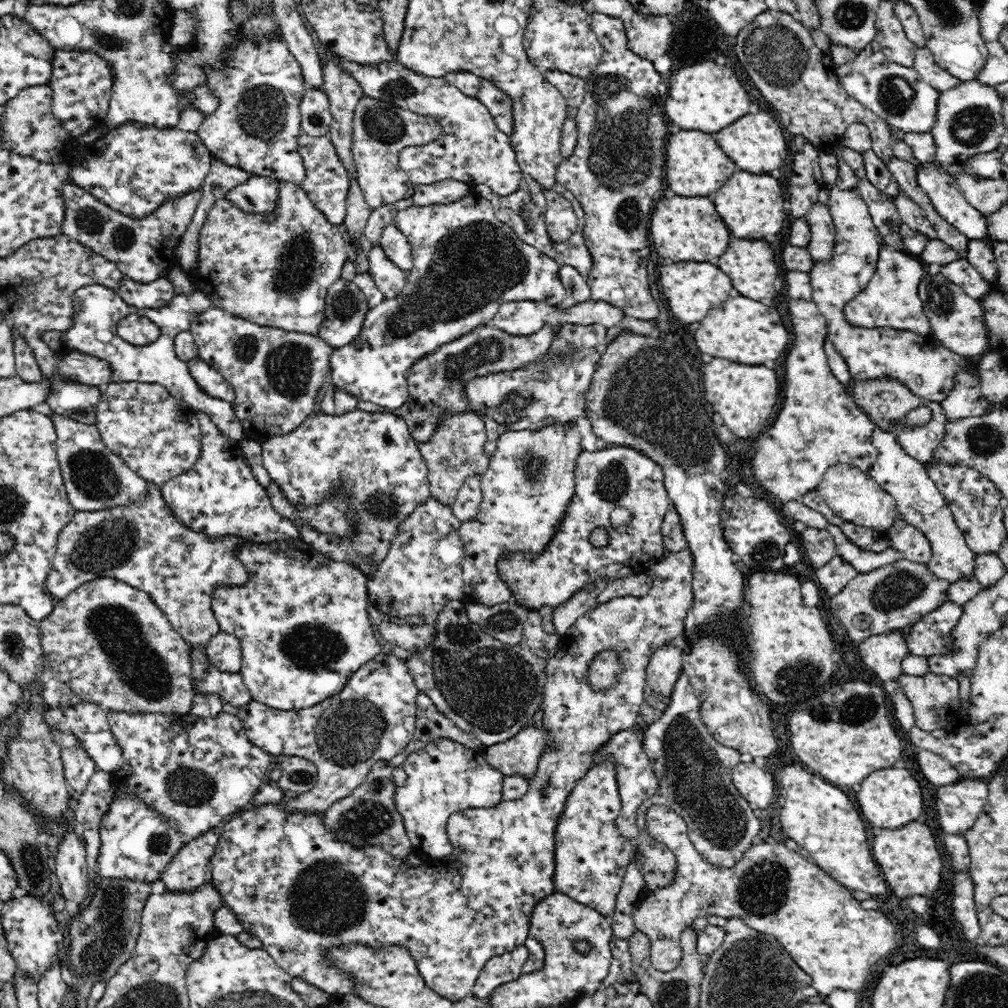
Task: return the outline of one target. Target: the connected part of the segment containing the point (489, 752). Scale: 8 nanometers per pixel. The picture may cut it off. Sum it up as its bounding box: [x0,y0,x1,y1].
[486,725,548,780]

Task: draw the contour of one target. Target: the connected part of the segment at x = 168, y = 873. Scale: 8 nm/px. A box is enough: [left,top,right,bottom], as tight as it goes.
[159,832,219,891]

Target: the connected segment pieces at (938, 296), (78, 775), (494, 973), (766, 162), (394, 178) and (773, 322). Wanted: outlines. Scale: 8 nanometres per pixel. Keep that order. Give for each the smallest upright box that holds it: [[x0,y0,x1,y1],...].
[[918,276,988,356],[51,725,97,794],[472,944,529,997],[715,111,788,172],[352,95,443,210],[696,293,790,364]]

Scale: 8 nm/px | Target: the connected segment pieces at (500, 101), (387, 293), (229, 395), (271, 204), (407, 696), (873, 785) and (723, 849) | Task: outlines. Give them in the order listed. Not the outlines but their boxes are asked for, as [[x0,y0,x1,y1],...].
[[477,79,514,136],[367,244,408,298],[186,356,234,404],[226,175,279,218],[237,652,418,815],[856,768,922,829],[633,670,760,893]]

